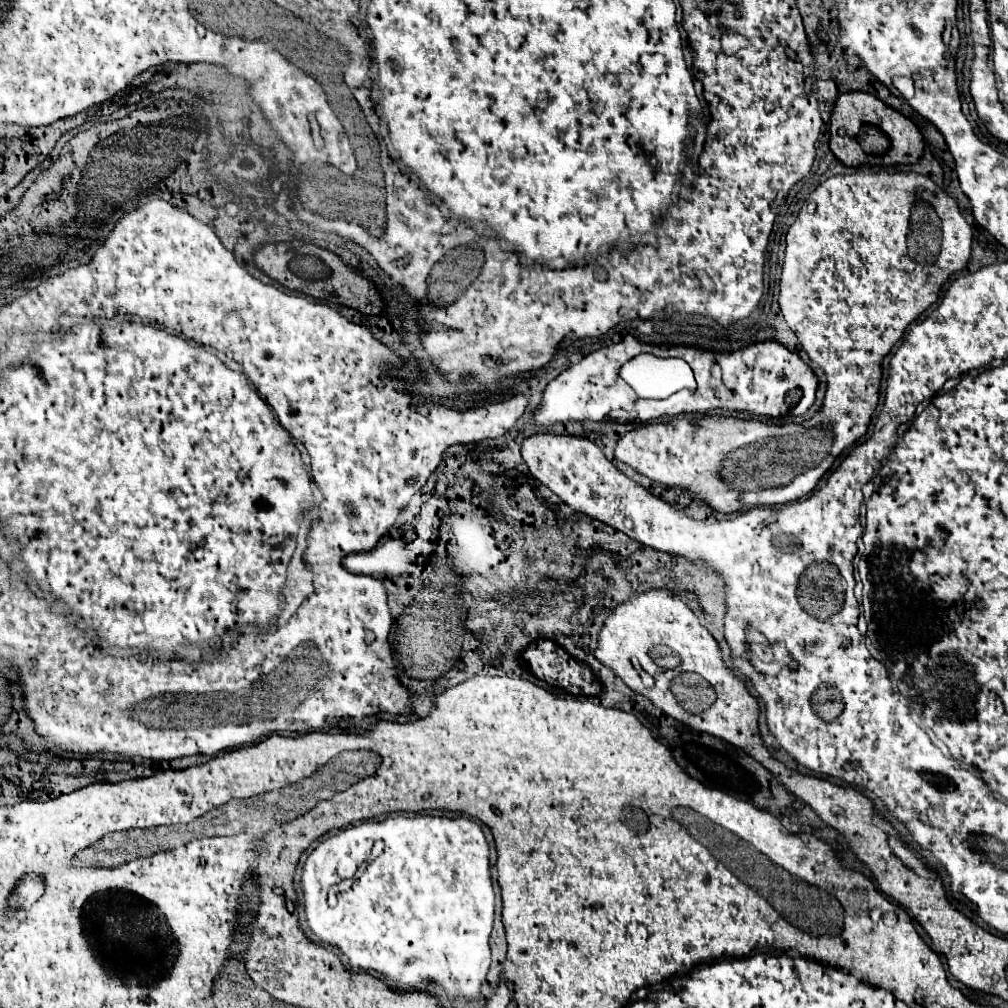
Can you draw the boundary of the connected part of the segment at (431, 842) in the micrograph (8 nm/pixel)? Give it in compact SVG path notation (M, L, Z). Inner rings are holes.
M394 815L386 821L364 821L360 825L352 825L336 835L324 837L318 847L310 853L304 873L302 873L302 889L306 899L306 917L308 925L314 931L314 935L338 947L342 955L346 955L350 967L358 971L376 971L378 975L396 979L398 983L410 985L418 989L424 989L428 983L438 983L446 989L448 995L462 995L466 999L476 999L480 995L480 985L486 979L488 967L490 967L490 931L492 931L492 919L494 919L494 887L490 879L490 865L488 865L488 843L480 829L480 825L466 817L430 817L430 815L414 815L414 817L402 817Z

